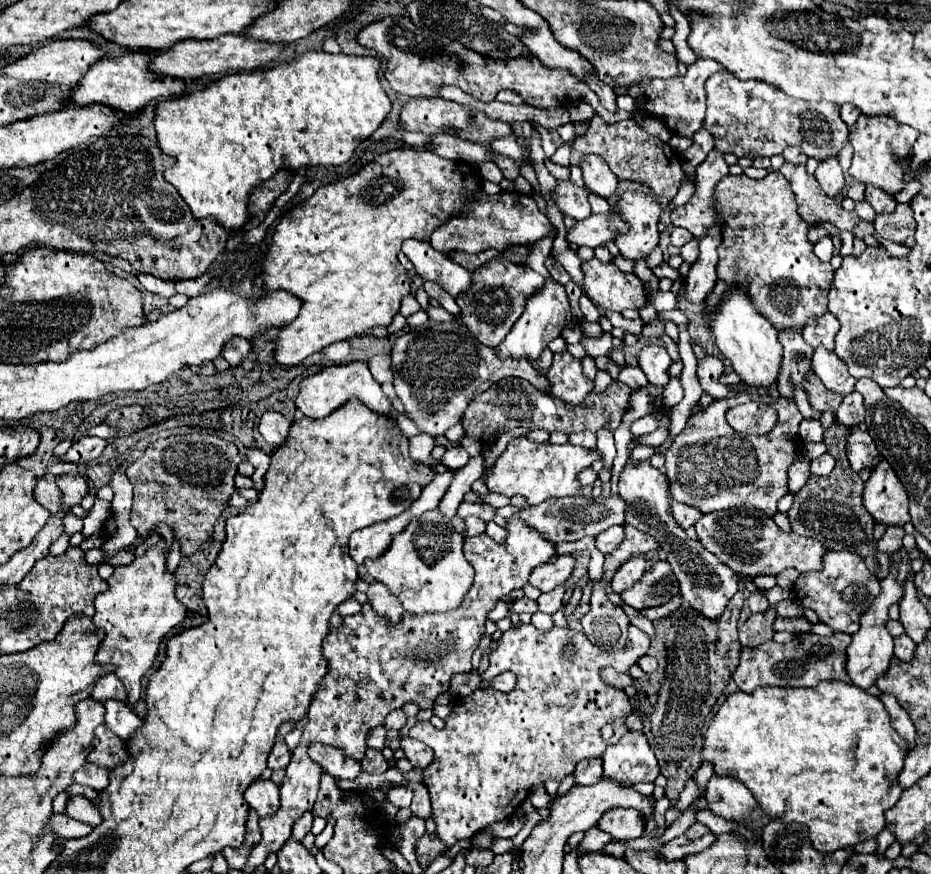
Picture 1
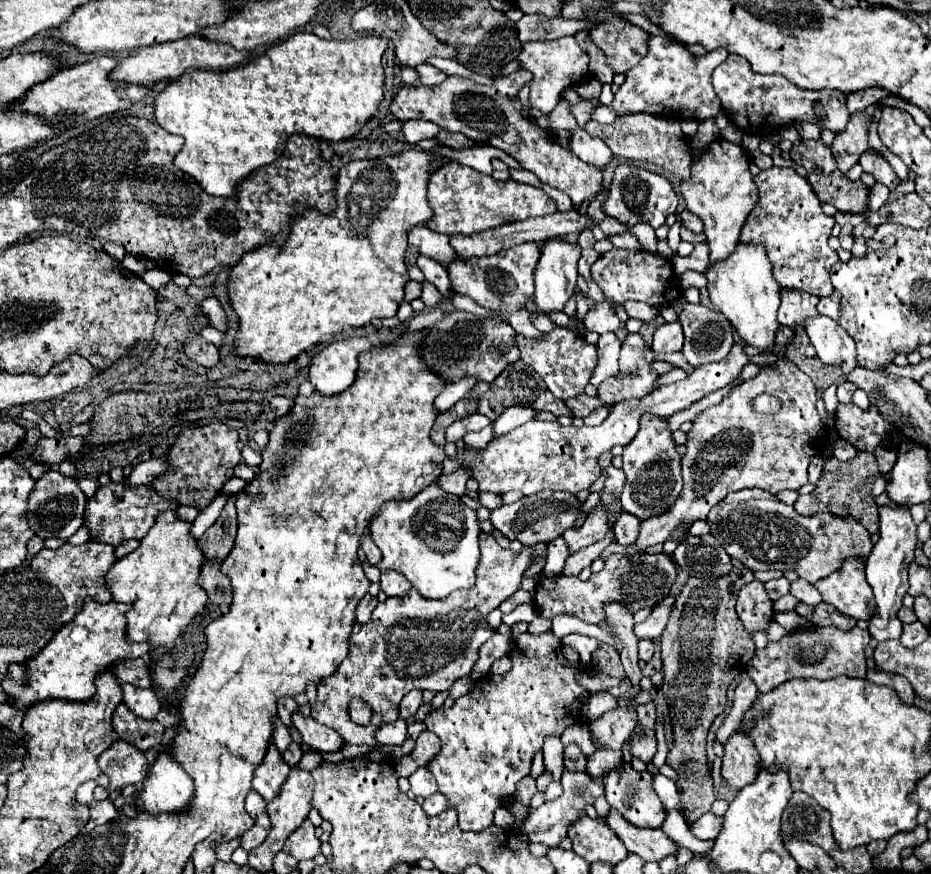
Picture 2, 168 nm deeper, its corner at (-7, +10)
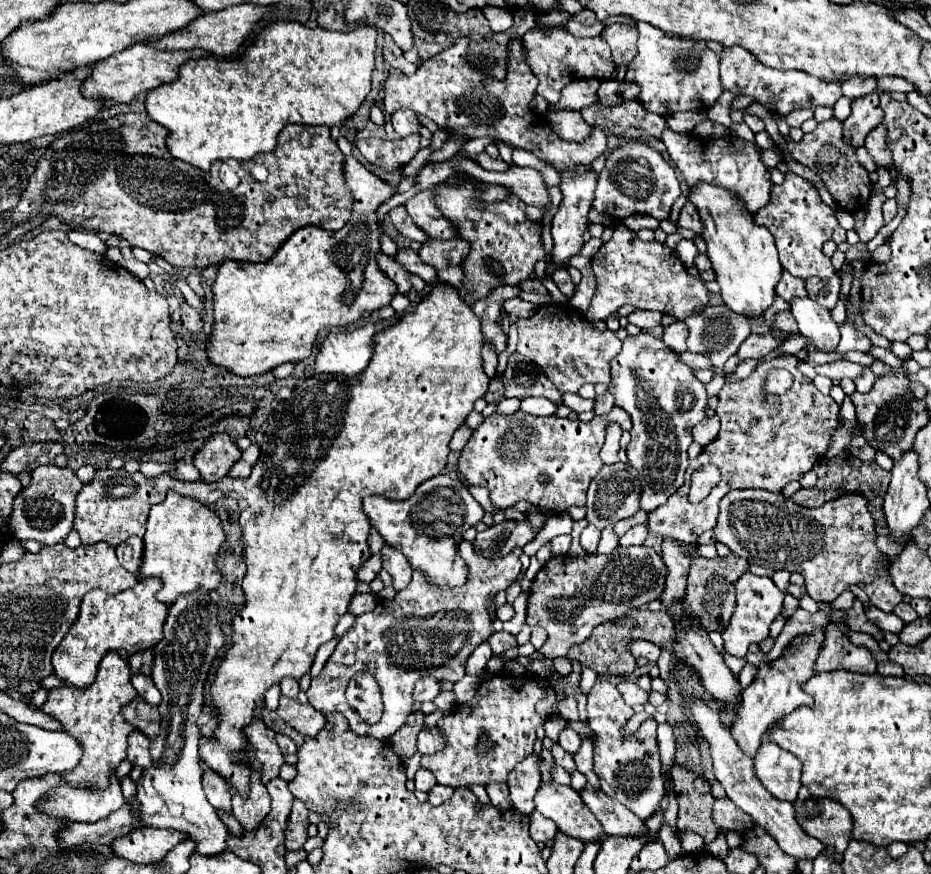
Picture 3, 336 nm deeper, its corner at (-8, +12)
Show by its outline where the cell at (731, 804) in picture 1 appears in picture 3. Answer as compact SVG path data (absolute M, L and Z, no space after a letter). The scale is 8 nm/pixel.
M815 628L811 634L797 636L793 640L795 650L789 656L777 658L771 666L759 668L757 678L753 680L753 684L749 684L749 688L743 690L743 702L741 702L737 720L731 724L731 736L735 738L739 748L749 758L755 758L755 754L761 746L761 738L763 738L765 730L769 726L773 726L773 722L777 722L783 716L791 714L795 708L811 702L809 694L805 694L801 690L801 684L807 682L813 676L813 662L817 658L821 640L823 640L823 630L821 628Z

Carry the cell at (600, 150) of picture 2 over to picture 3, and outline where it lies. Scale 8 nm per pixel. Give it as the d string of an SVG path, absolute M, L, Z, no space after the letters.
M549 110L547 112L547 120L551 124L551 128L555 130L555 134L563 140L569 142L585 142L591 136L591 126L581 118L579 112L571 112L571 110Z

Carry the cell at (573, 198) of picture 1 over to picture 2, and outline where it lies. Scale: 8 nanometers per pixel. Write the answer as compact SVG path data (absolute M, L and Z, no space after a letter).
M518 70L510 76L494 78L494 84L490 86L476 84L460 76L448 76L438 86L404 84L394 96L390 110L396 120L422 118L440 124L440 128L444 128L446 132L460 132L474 142L488 142L490 146L504 150L524 170L534 172L544 184L562 190L572 198L574 206L580 206L584 200L602 190L602 172L598 168L584 164L568 148L560 146L546 130L542 130L522 114L524 106L518 98L518 90L530 84L530 80L532 80L530 72Z

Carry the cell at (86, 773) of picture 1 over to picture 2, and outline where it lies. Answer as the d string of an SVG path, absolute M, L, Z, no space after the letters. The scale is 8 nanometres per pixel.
M124 740L114 742L98 758L98 764L102 772L110 778L110 790L118 790L128 784L140 786L148 774L146 754Z

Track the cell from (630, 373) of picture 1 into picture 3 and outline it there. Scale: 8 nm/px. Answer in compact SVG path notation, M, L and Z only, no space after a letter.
M683 352L683 354L679 356L679 360L681 360L683 364L687 364L687 366L691 366L691 368L711 368L709 360L707 360L707 358L703 358L703 356L697 356L697 354Z

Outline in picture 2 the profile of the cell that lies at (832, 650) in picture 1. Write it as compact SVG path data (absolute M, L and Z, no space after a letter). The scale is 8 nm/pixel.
M806 628L788 632L780 642L768 644L764 650L756 650L754 656L746 664L746 672L756 682L758 692L772 692L772 688L788 682L792 678L818 678L830 680L836 676L852 676L852 678L866 678L866 656L864 648L870 642L868 630L852 628L848 632L828 628Z

